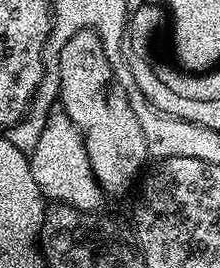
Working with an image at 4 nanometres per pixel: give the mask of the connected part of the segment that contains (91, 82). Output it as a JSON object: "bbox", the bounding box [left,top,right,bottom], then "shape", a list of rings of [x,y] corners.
{"bbox":[57,30,148,195],"shape":[[[92,30],[74,33],[60,51],[57,69],[59,69],[59,99],[63,102],[61,111],[71,118],[72,128],[81,136],[81,146],[87,150],[89,171],[94,182],[96,179],[111,195],[125,194],[131,187],[131,178],[135,174],[138,176],[148,162],[147,142],[141,129],[141,121],[137,119],[136,113],[133,113],[131,98],[119,84],[117,72],[111,68],[111,57],[105,53],[99,34]]]}

